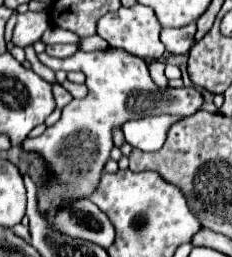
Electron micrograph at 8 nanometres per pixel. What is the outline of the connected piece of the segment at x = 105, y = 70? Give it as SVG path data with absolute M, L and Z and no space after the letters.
M99 50L99 52L77 52L69 58L53 58L45 52L37 54L39 62L49 68L81 70L87 76L89 94L85 100L73 100L63 108L61 120L47 128L39 138L27 138L23 142L25 150L39 152L55 174L55 182L39 190L39 210L47 202L59 202L63 194L87 194L95 190L109 152L113 148L111 130L113 126L123 126L127 120L139 118L141 114L175 114L181 118L193 116L205 104L201 90L191 88L159 88L149 76L145 60L127 54L125 50Z

